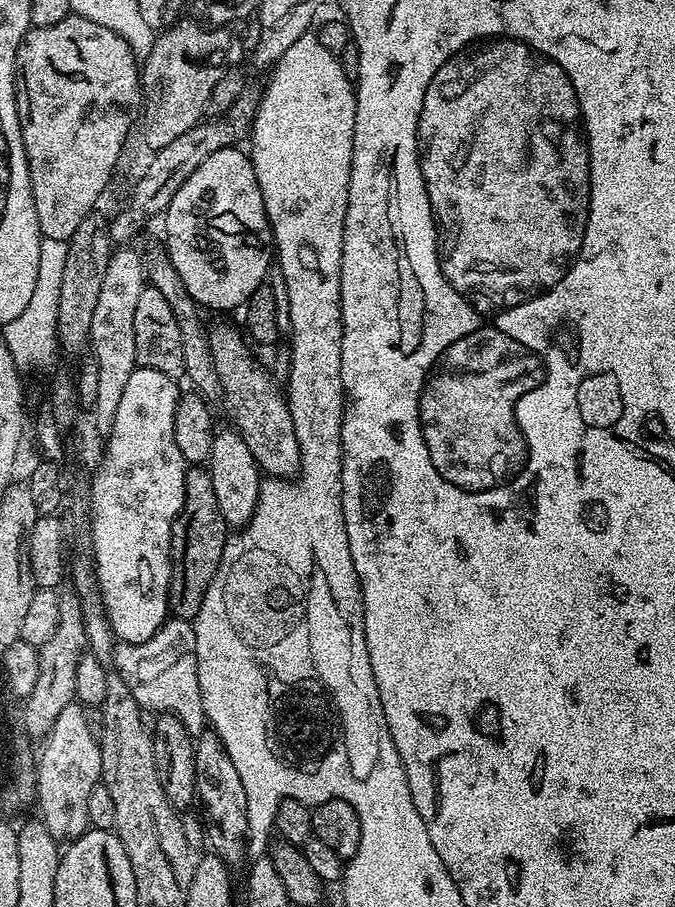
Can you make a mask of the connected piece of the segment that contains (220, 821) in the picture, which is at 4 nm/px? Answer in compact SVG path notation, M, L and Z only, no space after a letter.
M211 730L200 733L192 757L196 771L196 794L199 803L204 803L204 812L208 815L208 840L213 848L211 851L223 864L235 866L240 859L245 859L248 843L246 789L242 787L242 778L238 778L238 769L234 762L230 762L226 746Z

